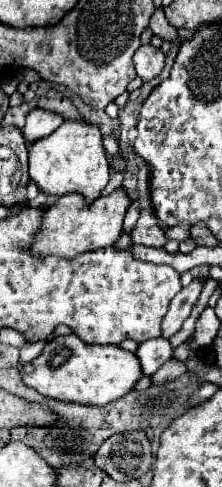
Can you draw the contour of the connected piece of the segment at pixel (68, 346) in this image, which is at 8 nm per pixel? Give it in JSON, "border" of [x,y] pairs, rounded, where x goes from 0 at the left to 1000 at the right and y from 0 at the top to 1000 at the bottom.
{"border":[[[333,684],[216,700],[198,721],[99,754],[99,778],[198,815],[369,832],[486,832],[604,799],[631,766],[631,741],[604,725],[532,708],[396,708]]]}

